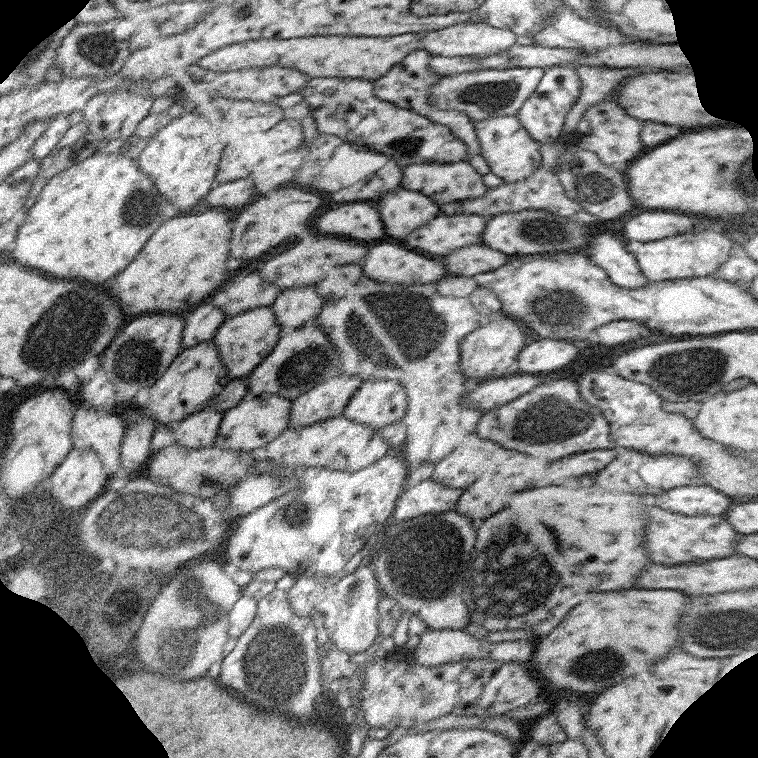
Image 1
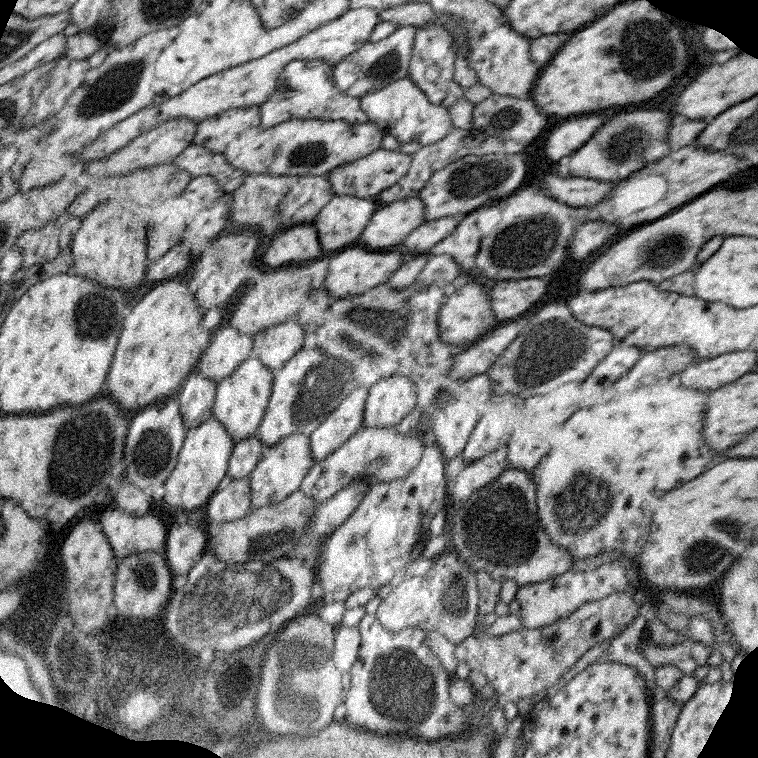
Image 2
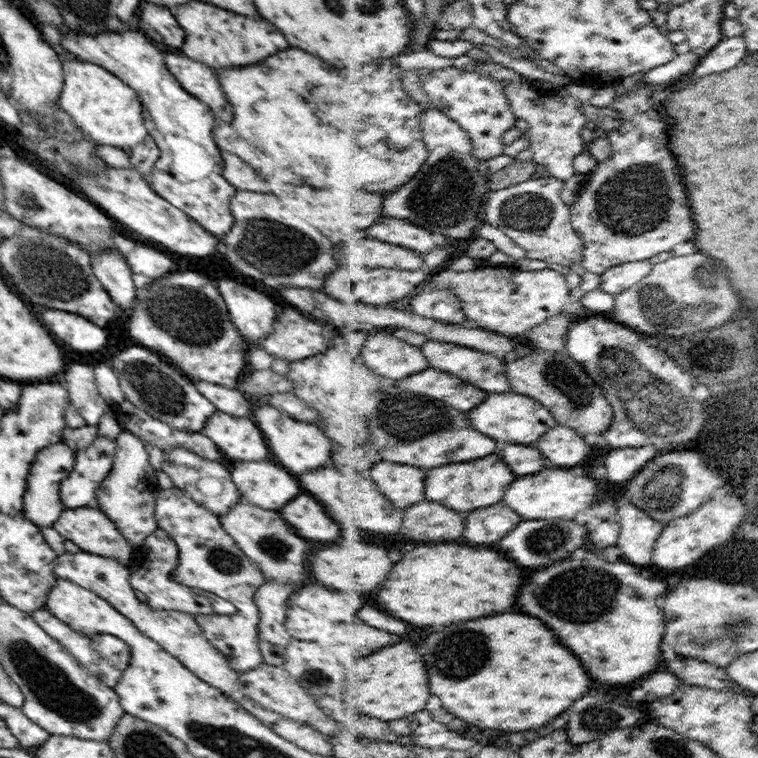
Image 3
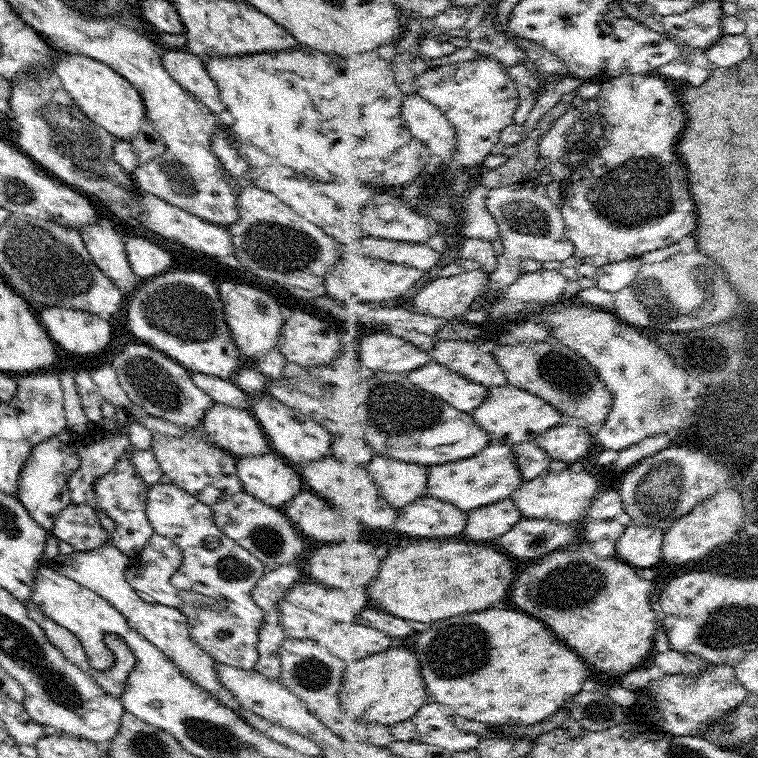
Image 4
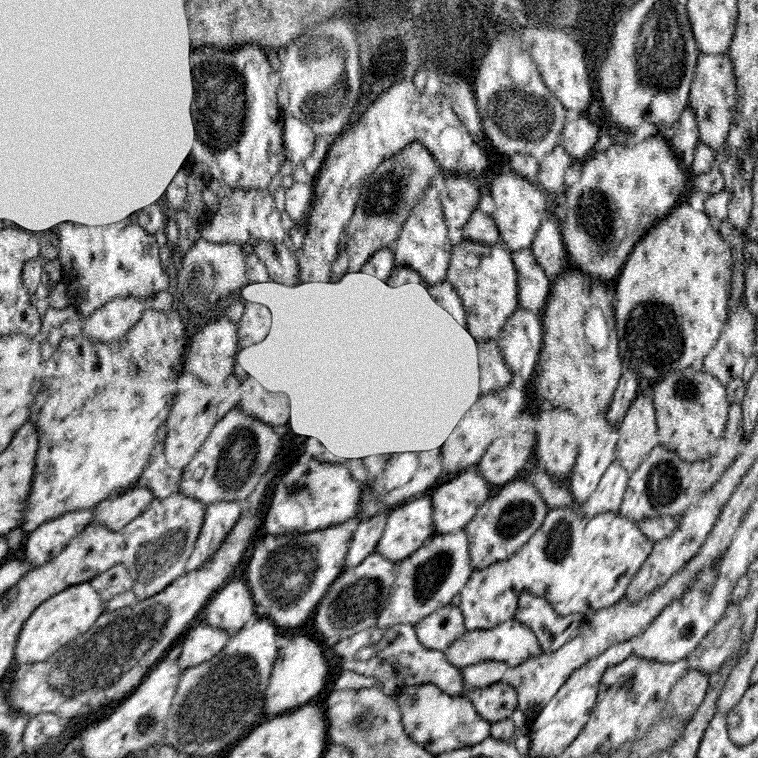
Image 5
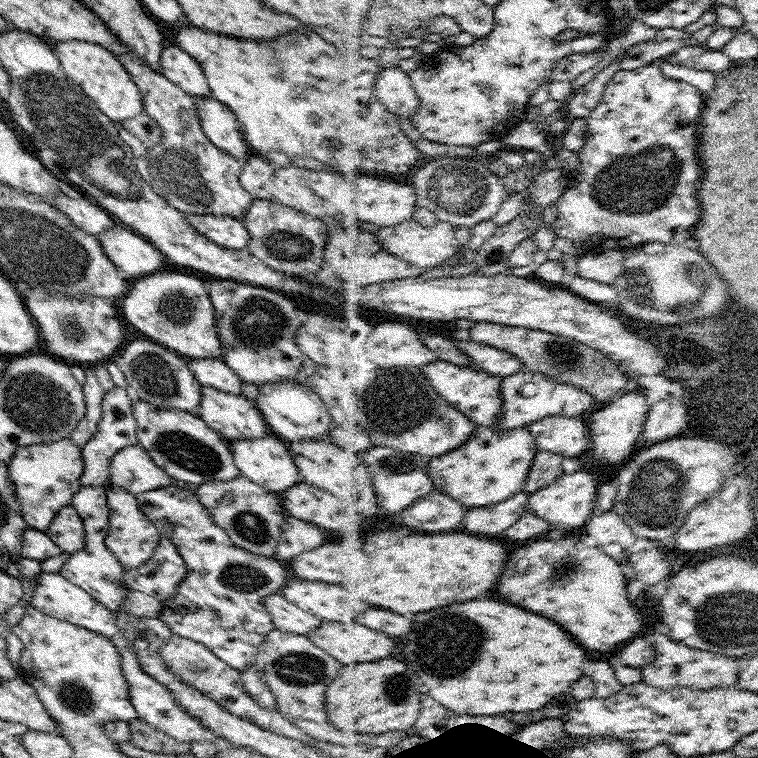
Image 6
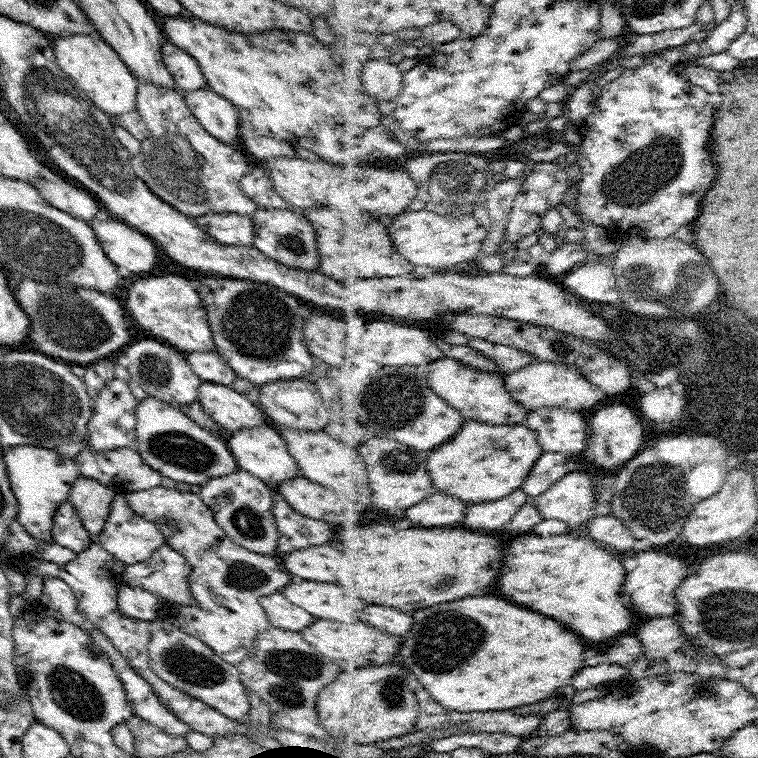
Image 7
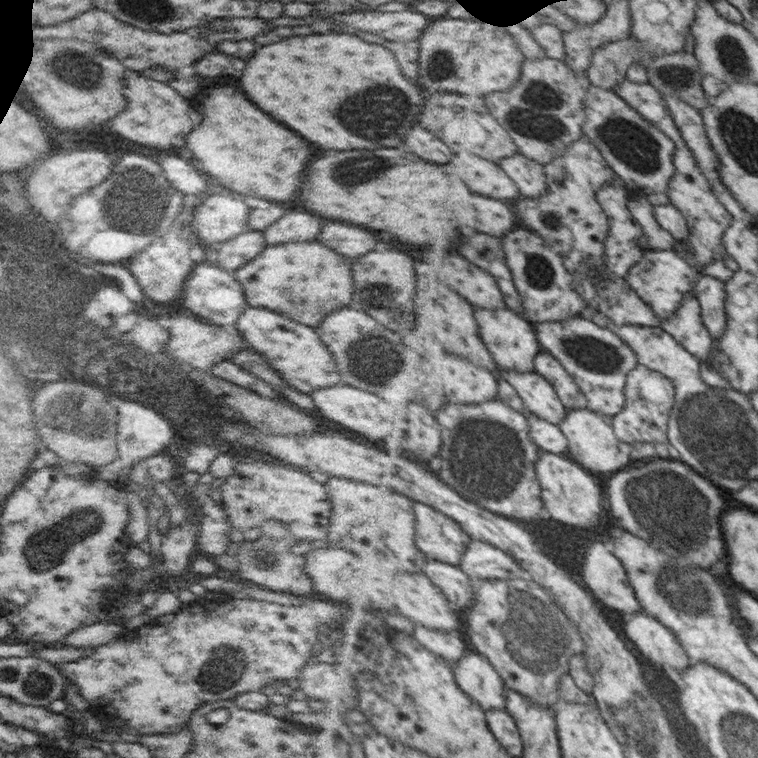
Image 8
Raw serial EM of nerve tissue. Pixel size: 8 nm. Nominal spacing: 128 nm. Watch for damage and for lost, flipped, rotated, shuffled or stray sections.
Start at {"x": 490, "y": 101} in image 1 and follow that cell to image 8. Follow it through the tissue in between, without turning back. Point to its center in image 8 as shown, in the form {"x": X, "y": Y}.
{"x": 709, "y": 290}

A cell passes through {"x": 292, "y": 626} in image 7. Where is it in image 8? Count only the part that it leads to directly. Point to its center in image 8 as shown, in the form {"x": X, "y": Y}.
{"x": 529, "y": 177}

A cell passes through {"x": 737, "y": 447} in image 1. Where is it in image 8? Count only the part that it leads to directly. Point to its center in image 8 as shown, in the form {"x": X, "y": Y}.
{"x": 588, "y": 747}

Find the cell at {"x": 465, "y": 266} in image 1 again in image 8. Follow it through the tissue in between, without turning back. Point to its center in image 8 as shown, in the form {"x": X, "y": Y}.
{"x": 547, "y": 435}

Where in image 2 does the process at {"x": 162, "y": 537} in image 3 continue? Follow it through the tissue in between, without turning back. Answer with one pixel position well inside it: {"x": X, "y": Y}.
{"x": 300, "y": 92}

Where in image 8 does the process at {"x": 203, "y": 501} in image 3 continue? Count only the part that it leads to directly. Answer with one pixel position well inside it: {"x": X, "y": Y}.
{"x": 599, "y": 362}

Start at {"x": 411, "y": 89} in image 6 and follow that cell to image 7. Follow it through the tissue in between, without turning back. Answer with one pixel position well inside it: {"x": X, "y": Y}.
{"x": 385, "y": 79}

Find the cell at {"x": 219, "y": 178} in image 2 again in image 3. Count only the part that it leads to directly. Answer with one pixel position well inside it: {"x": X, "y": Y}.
{"x": 273, "y": 598}

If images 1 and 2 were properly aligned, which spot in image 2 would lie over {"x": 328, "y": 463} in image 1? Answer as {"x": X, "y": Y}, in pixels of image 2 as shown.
{"x": 364, "y": 476}

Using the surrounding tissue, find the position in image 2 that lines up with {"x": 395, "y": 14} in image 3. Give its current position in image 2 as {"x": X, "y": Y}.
{"x": 689, "y": 572}

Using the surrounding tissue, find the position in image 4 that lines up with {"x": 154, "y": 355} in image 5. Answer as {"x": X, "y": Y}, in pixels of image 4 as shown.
{"x": 379, "y": 153}

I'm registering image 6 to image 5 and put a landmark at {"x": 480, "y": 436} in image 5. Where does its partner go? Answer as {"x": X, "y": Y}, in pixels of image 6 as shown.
{"x": 333, "y": 486}

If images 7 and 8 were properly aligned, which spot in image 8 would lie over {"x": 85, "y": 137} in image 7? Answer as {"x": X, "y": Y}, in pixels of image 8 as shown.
{"x": 613, "y": 680}

